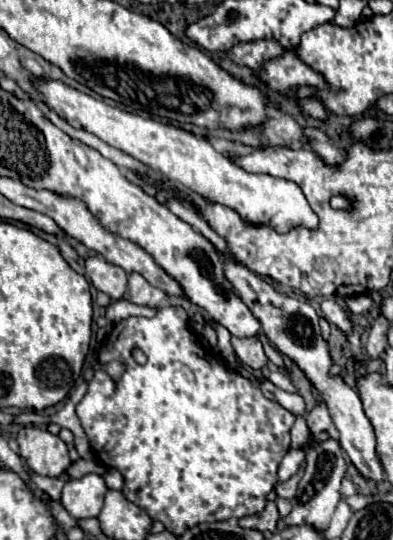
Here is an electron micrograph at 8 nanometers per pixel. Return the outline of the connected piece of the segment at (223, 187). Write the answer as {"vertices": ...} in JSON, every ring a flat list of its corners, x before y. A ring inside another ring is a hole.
{"vertices":[[33,79,33,87,43,95,43,103,49,109,53,109,61,119,65,119,69,125,97,135,107,145,121,149,123,153,131,155,133,159,161,173,169,181,183,185,185,189,205,199,223,203,235,209,241,215,241,219,245,219,247,223,271,225,277,231,289,231,291,227,297,227,297,225,303,225,309,229,317,227,317,215,309,207,301,187,293,181,277,179,271,175,247,173,241,167,237,167,229,157,225,157,223,153,217,153,205,139,197,139,195,135,183,129,177,129,153,119,143,119,139,115,111,107,105,101,93,99,91,95,85,95,65,85,63,81]]}

